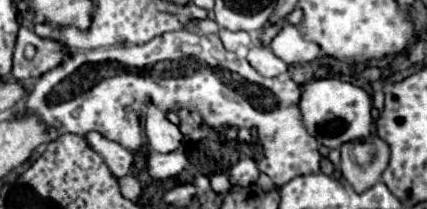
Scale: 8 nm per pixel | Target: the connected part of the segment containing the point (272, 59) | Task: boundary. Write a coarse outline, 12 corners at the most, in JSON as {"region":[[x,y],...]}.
{"region":[[253,46],[249,64],[261,76],[279,76],[287,64],[265,46]]}

